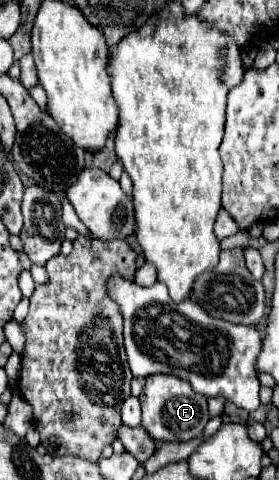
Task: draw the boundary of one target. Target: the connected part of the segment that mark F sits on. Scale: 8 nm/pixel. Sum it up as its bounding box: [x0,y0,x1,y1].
[141,376,209,442]

